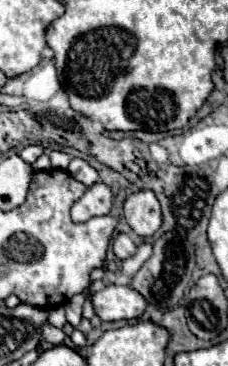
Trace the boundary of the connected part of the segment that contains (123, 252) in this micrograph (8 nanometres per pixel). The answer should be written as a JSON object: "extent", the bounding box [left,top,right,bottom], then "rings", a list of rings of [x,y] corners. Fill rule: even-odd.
{"extent":[113,234,137,260],"rings":[[[117,234],[117,236],[115,236],[115,240],[113,240],[113,254],[115,254],[119,260],[131,258],[135,252],[137,252],[137,246],[133,244],[133,240],[131,240],[129,234]]]}

